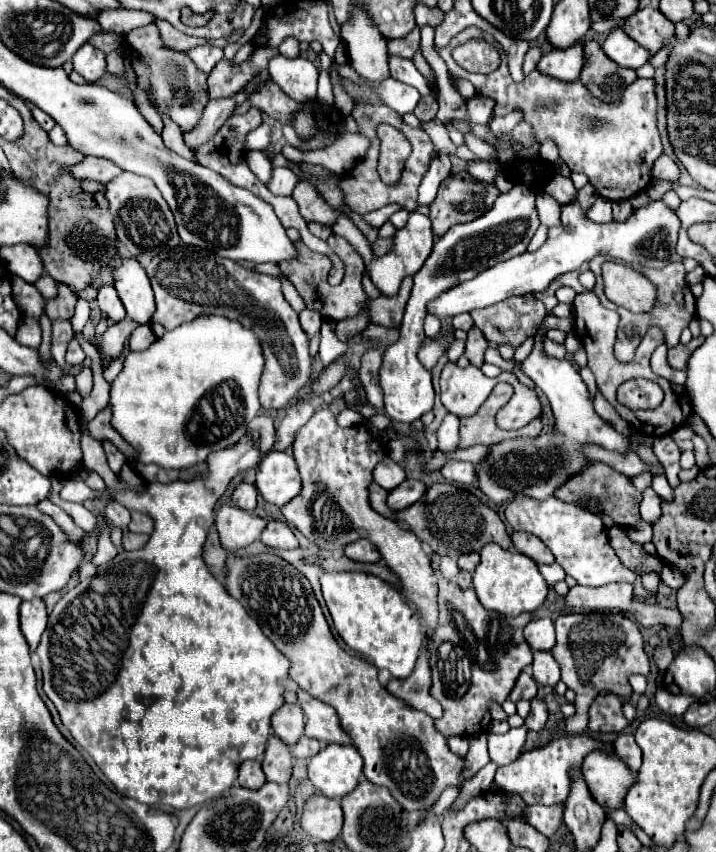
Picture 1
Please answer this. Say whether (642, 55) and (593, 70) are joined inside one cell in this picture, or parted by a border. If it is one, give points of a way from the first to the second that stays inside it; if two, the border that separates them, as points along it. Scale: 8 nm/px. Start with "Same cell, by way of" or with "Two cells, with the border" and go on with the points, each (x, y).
Two cells, with the border (601, 44), (602, 50), (604, 54), (608, 55), (608, 58), (611, 58), (616, 64), (624, 68), (631, 68), (636, 71)

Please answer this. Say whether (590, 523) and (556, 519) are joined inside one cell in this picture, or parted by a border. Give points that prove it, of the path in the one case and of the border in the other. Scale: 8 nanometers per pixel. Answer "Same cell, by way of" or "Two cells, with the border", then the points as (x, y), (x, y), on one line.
Same cell, by way of (573, 530)

